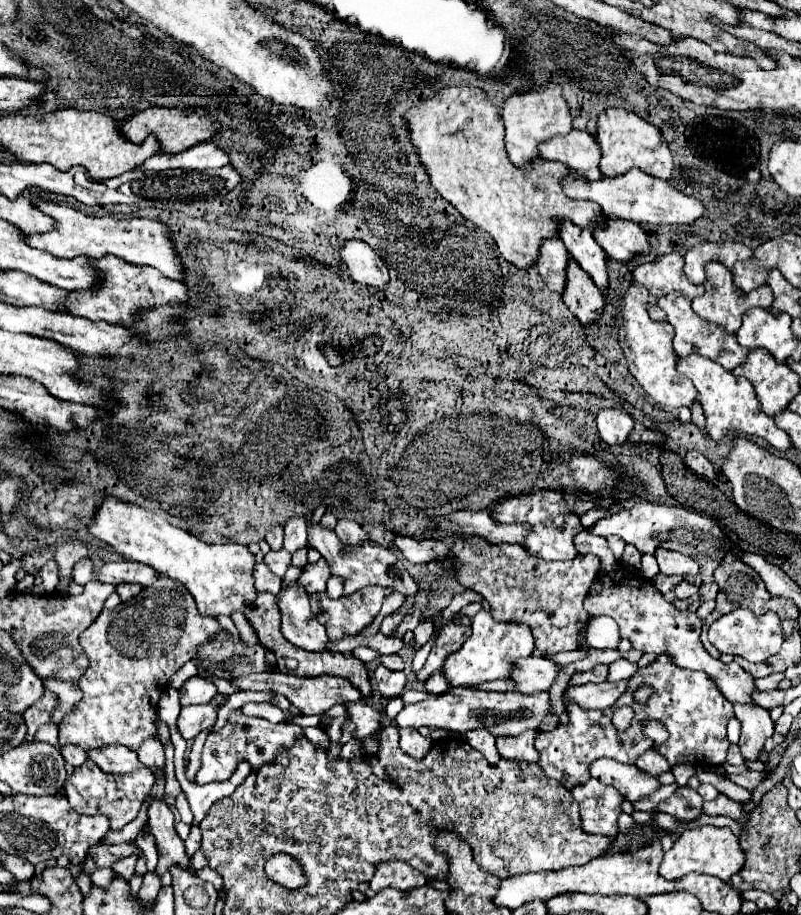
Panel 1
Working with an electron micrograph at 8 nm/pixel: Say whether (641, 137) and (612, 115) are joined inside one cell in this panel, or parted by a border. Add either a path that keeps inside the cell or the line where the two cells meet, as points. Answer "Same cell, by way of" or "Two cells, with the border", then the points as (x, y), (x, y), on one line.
Same cell, by way of (640, 133)

